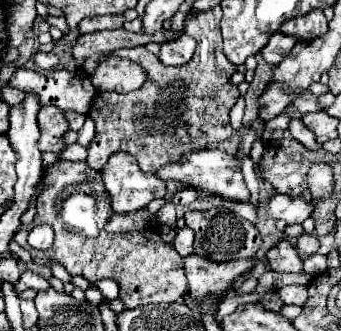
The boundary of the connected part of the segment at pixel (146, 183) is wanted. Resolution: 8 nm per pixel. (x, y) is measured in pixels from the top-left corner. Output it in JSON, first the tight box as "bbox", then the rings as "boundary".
{"bbox":[102,152,186,212],"boundary":[[[116,152],[114,156],[108,158],[108,162],[106,162],[104,170],[102,170],[102,178],[104,178],[106,190],[110,192],[112,208],[116,212],[140,210],[140,208],[144,208],[154,198],[164,198],[166,194],[174,194],[174,192],[186,188],[184,184],[180,184],[176,180],[160,180],[156,174],[142,172],[140,166],[136,164],[136,160],[132,160],[132,156],[128,156],[126,152]]]}

